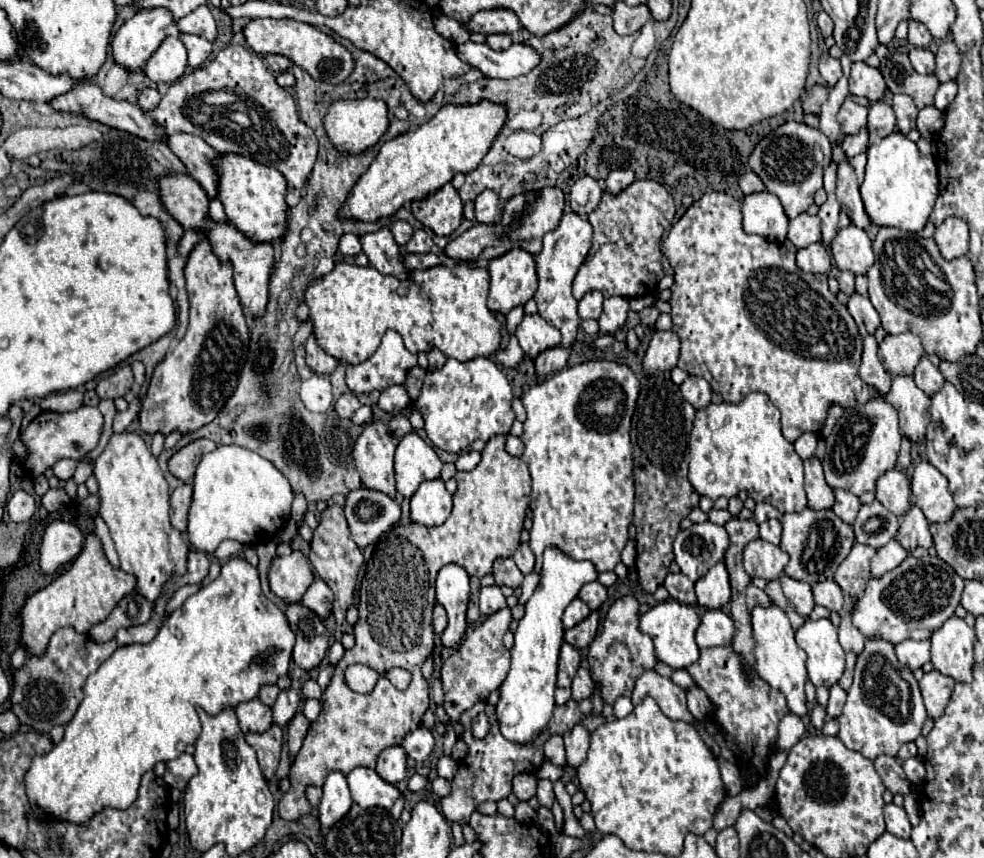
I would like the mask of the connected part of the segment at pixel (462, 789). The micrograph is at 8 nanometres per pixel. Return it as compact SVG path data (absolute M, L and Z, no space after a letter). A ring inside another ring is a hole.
M484 701L476 703L472 709L468 709L462 717L460 723L464 725L464 735L462 741L468 743L468 755L458 763L458 773L452 779L452 793L448 797L442 799L442 815L448 821L456 821L460 825L466 825L472 811L482 803L482 801L500 801L504 797L508 797L512 793L512 777L516 773L524 773L524 771L538 771L538 767L544 763L544 753L542 747L548 739L546 733L542 733L538 739L534 739L532 743L526 745L518 745L518 743L510 743L502 737L500 729L498 729L498 721L494 715L494 705L488 705ZM478 713L486 713L492 727L488 731L488 735L484 739L474 739L472 737L472 719Z

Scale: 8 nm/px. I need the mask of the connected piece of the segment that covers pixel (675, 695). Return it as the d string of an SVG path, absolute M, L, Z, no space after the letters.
M644 671L636 679L632 703L638 705L638 703L642 703L644 697L652 697L668 719L680 719L680 721L686 721L686 723L692 723L692 725L696 723L696 719L692 717L692 713L686 707L684 689L674 685L672 679L658 675L656 671Z

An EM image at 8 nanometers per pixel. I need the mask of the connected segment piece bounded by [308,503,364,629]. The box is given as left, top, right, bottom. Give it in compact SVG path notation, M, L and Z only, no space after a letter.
M328 505L328 509L320 515L320 525L314 529L314 537L310 541L310 555L308 555L312 567L316 569L316 573L328 583L328 587L334 593L334 609L332 615L336 619L338 629L342 629L342 625L346 623L346 609L354 603L354 589L356 589L356 579L358 579L358 571L360 565L364 563L362 551L360 547L354 543L350 529L346 525L344 513L340 505Z

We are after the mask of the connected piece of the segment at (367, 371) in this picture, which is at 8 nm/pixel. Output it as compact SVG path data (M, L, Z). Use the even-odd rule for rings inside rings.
M386 331L386 335L382 337L380 347L376 349L376 353L370 359L366 359L366 361L362 361L358 365L348 365L346 367L346 383L348 383L350 391L354 391L354 393L370 393L374 389L384 391L390 385L402 385L404 379L406 379L406 373L414 365L416 365L416 355L410 353L404 347L402 337L396 331Z

